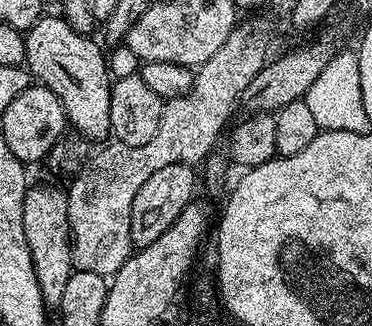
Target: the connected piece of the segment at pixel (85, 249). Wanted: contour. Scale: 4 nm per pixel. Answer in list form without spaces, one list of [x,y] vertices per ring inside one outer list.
[[[248,18],[237,21],[230,32],[226,44],[210,56],[195,71],[191,90],[176,98],[167,99],[162,112],[162,124],[158,124],[158,132],[146,144],[141,146],[124,146],[113,141],[112,146],[104,146],[89,157],[83,170],[71,179],[72,187],[67,187],[68,219],[72,229],[72,265],[75,269],[96,272],[105,276],[116,274],[126,264],[126,260],[134,253],[130,236],[130,212],[134,204],[134,196],[138,196],[138,188],[158,172],[158,168],[166,168],[166,164],[203,163],[208,155],[217,149],[216,141],[220,133],[233,121],[232,113],[240,106],[242,92],[246,92],[246,84],[258,76],[258,72],[269,61],[268,45],[272,42],[272,22],[268,18]]]

